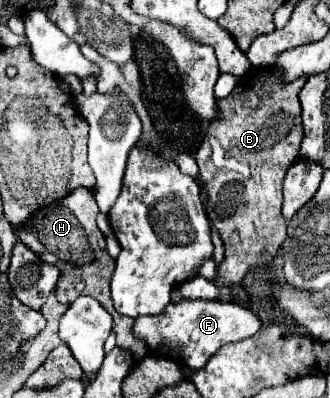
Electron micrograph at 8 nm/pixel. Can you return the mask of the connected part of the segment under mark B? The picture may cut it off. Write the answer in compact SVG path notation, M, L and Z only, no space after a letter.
M272 67L262 69L258 73L258 81L250 81L250 73L244 75L228 97L218 99L220 117L208 127L208 133L196 153L196 163L200 169L198 185L208 191L206 215L224 243L224 259L218 265L214 279L214 285L220 291L220 301L224 303L234 301L230 295L232 289L242 285L242 279L250 269L268 267L284 243L286 219L282 217L282 181L288 167L296 161L296 149L300 147L300 137L304 137L304 131L300 129L298 101L298 93L304 83L306 77L300 77L300 81L294 81L292 85L280 85L280 81L276 81L276 73L272 73Z

